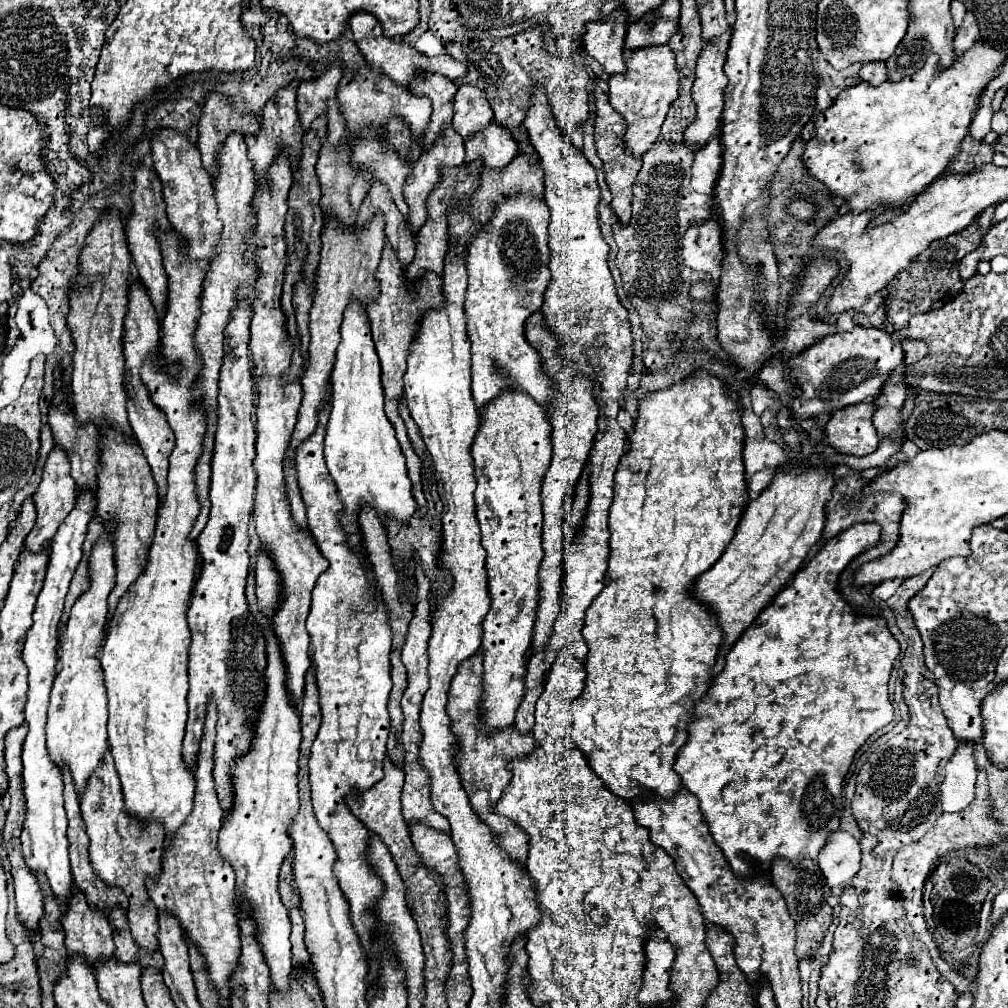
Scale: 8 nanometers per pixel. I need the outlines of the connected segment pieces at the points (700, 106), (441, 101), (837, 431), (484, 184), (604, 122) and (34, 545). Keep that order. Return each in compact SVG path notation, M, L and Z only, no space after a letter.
M727 30L725 34L721 34L721 38L717 38L717 42L707 42L705 48L701 50L701 56L699 56L699 62L697 62L697 78L693 82L693 100L697 104L697 118L695 122L685 130L685 140L687 144L699 144L703 146L715 132L717 132L717 126L719 126L719 118L721 118L721 112L723 112L723 104L725 104L725 98L723 98L723 90L727 86L727 76L723 72L723 66L725 66L725 54L727 54L727 48L729 48L729 38L731 38L731 30Z
M419 74L413 78L413 86L409 86L413 94L427 94L433 100L433 114L429 120L429 130L425 132L425 148L433 144L433 138L441 134L441 126L449 124L453 118L453 98L457 92L457 86L453 80L445 76L435 74Z
M873 402L837 410L825 426L827 444L851 456L867 456L875 452L879 446L879 436L875 428L869 428L873 410L877 410Z
M517 154L505 170L489 170L489 166L483 166L479 176L479 188L473 198L469 198L467 210L473 214L473 218L485 226L489 218L493 216L493 208L499 200L503 200L509 190L529 192L543 196L543 170L539 162L529 162L525 154Z
M595 82L595 104L597 104L597 110L595 110L595 148L597 148L597 154L599 158L603 160L603 170L605 170L605 182L613 194L613 212L619 216L621 222L629 222L631 218L631 184L641 168L641 158L633 158L629 154L625 154L625 142L623 142L623 136L625 136L625 130L627 130L627 124L623 120L623 116L609 104L609 96L597 86Z
M53 446L53 450L49 452L49 458L45 462L45 470L43 470L43 478L41 478L41 486L37 488L37 494L33 494L35 506L37 506L37 522L33 526L33 530L29 532L29 536L25 538L25 548L29 548L31 552L39 552L45 540L51 540L59 528L59 524L65 520L65 516L73 510L75 504L75 482L69 474L69 460L65 450L61 450L59 446Z

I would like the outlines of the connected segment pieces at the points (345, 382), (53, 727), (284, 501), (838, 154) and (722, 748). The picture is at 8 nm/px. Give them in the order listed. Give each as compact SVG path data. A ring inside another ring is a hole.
M349 302L341 322L341 344L337 348L337 362L331 372L331 416L325 436L325 462L329 474L339 488L343 510L341 524L347 532L349 546L361 548L361 532L357 524L359 502L369 502L377 514L407 522L415 510L411 494L411 480L407 476L405 456L395 438L395 430L383 412L381 366L371 340L369 318L365 306Z
M103 530L101 542L93 546L89 556L89 590L77 598L71 608L71 616L65 624L61 646L61 672L55 678L49 704L47 722L47 748L53 762L63 768L69 766L77 794L83 794L87 778L101 766L107 750L107 698L99 652L105 642L107 624L107 594L115 586L115 558L113 558L113 534Z
M277 158L273 166L269 166L269 178L265 178L265 186L257 186L257 194L253 196L253 216L257 218L257 226L253 226L253 254L257 254L257 300L253 302L253 318L251 318L251 362L253 374L257 376L255 392L257 392L257 406L255 406L255 450L257 456L253 460L253 468L257 472L257 488L255 488L255 506L253 506L253 520L255 530L261 538L261 544L269 550L271 558L283 580L283 602L273 616L273 630L279 638L283 660L287 666L287 688L293 700L301 700L305 672L309 668L309 632L305 628L305 618L309 614L311 604L311 590L317 578L327 570L327 560L317 550L317 544L309 532L301 534L297 524L293 522L289 510L289 498L285 498L285 474L283 474L283 460L291 442L291 434L297 422L297 412L301 406L303 390L299 382L291 382L281 386L281 374L291 364L291 338L285 332L285 316L281 310L281 286L285 278L287 266L287 246L283 236L285 212L287 212L287 194L293 182L293 172L285 158Z
M977 40L973 50L967 50L961 58L953 60L953 66L941 70L937 66L937 54L929 56L925 66L901 82L883 82L881 86L869 86L859 82L853 88L843 90L831 108L819 114L815 128L817 134L805 146L805 166L811 176L825 182L827 188L849 202L853 214L875 210L885 204L893 210L913 202L957 156L963 138L969 134L973 112L979 108L979 98L985 86L995 78L995 72L1005 64L1005 50L1001 46L985 46Z
M859 522L859 524L853 524L849 530L843 530L841 534L833 536L829 542L825 542L825 546L793 576L791 584L785 586L773 598L773 602L757 616L757 620L733 644L733 648L725 656L723 672L713 680L707 696L693 710L695 720L691 720L687 726L687 742L677 752L677 762L673 768L681 776L681 782L689 788L689 792L693 792L699 798L701 810L709 822L715 844L721 848L731 868L739 876L751 876L755 872L755 866L763 868L763 864L775 858L787 858L793 864L797 864L797 860L803 860L803 858L817 860L817 854L827 842L827 836L839 828L841 810L843 810L841 808L843 806L843 778L853 762L855 752L861 748L861 744L865 744L865 740L871 734L875 734L879 728L887 726L893 720L893 708L887 694L887 682L889 682L891 666L895 658L899 656L899 642L889 632L883 616L857 614L851 606L847 606L849 602L845 602L843 596L837 592L837 582L839 582L841 572L849 566L853 558L873 548L879 542L879 538L881 538L881 526L877 522ZM741 852L747 854L747 858L753 860L755 864L751 864L749 860L743 860L739 856Z

